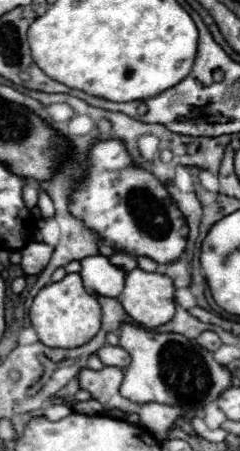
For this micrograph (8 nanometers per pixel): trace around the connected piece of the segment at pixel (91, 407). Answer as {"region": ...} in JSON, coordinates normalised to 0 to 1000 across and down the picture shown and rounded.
{"region":[[[396,885],[354,889],[354,894],[321,894],[304,907],[313,907],[313,911],[329,911],[329,916],[363,916],[363,920],[388,920],[388,916],[429,916],[421,894],[413,894],[413,889],[396,889]]]}

